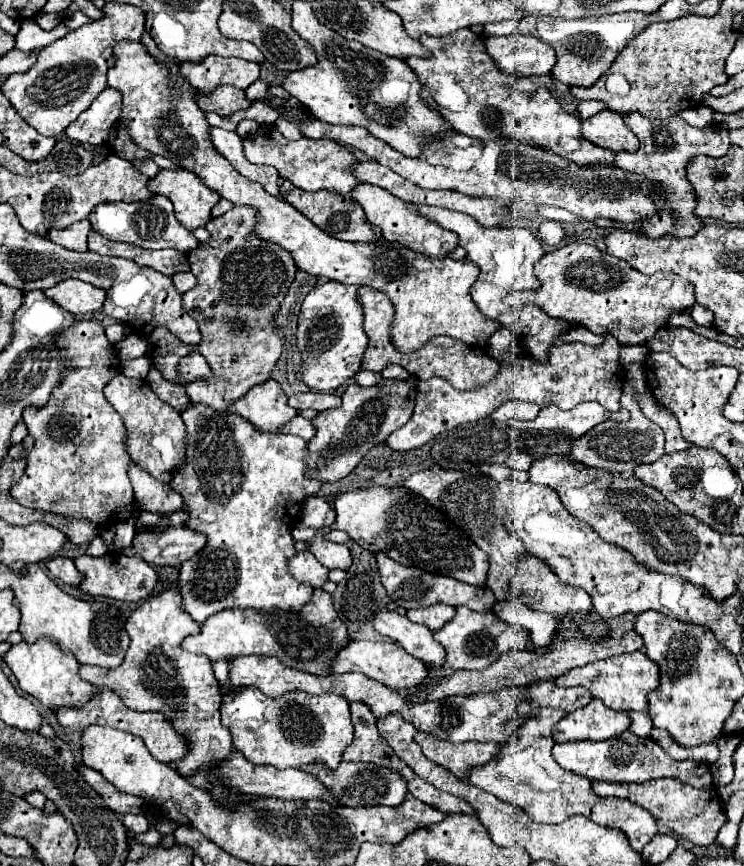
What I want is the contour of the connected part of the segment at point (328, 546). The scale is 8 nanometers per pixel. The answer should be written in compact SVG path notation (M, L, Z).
M317 530L317 534L307 540L307 550L315 554L315 558L327 566L327 568L343 568L347 570L351 566L351 554L345 544L335 544L327 540L327 534Z

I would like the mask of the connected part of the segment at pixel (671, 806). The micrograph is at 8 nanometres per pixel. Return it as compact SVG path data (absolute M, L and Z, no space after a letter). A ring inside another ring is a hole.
M657 778L641 784L611 784L611 782L593 782L593 792L599 796L613 796L631 800L645 810L649 810L667 830L693 842L695 846L709 846L715 842L717 832L725 826L727 816L723 804L719 806L719 796L715 790L693 790L687 784L681 784L675 778Z

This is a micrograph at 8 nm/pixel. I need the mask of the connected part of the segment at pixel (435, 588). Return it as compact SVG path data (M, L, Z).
M379 552L377 556L377 566L381 572L381 582L389 594L389 598L409 610L409 608L425 608L425 606L433 606L433 604L449 604L449 606L467 606L475 612L487 612L491 610L499 600L495 598L495 594L487 588L487 586L471 586L465 582L459 582L455 578L447 578L447 576L435 576L429 572L423 572L419 568L409 568L403 564L393 562L385 552Z

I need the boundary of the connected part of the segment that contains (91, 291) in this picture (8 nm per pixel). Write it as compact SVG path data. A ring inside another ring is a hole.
M73 278L59 282L57 286L45 290L45 294L73 314L87 314L101 310L107 296L103 288L95 288L89 282L73 280Z

